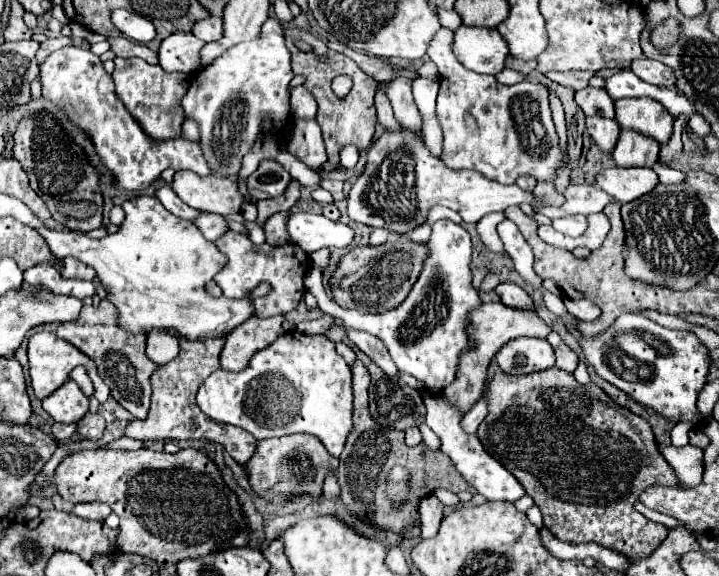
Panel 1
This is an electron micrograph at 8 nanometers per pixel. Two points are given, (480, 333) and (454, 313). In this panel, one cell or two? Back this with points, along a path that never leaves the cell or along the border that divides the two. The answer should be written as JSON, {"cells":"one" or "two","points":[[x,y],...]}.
{"cells":"two","points":[[444,393],[456,380],[459,356],[471,343],[470,336],[468,335],[467,316],[482,303]]}

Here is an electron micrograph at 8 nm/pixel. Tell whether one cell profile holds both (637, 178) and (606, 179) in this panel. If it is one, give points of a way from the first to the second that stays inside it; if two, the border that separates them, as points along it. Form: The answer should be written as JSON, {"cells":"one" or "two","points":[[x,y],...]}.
{"cells":"one","points":[[622,181]]}

